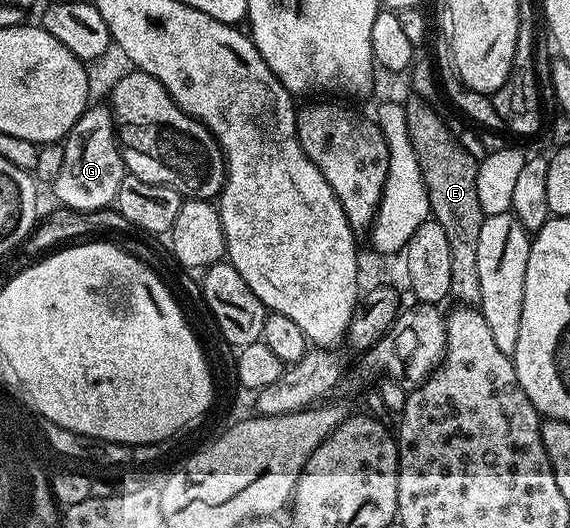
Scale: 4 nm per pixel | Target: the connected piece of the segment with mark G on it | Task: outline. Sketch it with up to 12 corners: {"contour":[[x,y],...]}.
{"contour":[[111,108],[63,138],[50,189],[63,208],[109,208],[126,176]]}

